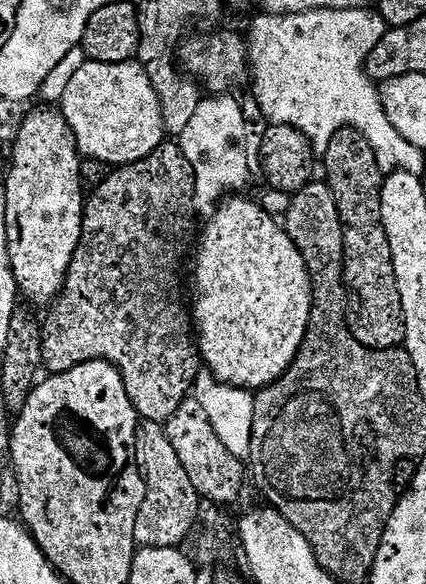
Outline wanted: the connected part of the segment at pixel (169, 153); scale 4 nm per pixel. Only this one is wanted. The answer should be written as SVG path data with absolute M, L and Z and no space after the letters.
M177 143L169 144L161 144L150 157L145 157L142 161L114 168L110 172L113 174L93 194L91 192L88 194L79 247L71 259L71 267L65 276L65 286L61 288L60 295L48 310L49 322L47 320L44 322L42 339L42 363L46 370L49 369L50 374L71 371L88 361L110 361L121 372L121 378L133 401L138 418L162 423L168 422L169 417L175 415L175 411L179 411L182 401L194 392L197 375L203 365L195 348L195 333L191 328L191 309L187 304L187 293L185 297L184 291L181 290L181 264L185 261L185 240L193 229L193 217L195 218L193 203L195 179L191 163L184 157L181 146Z

